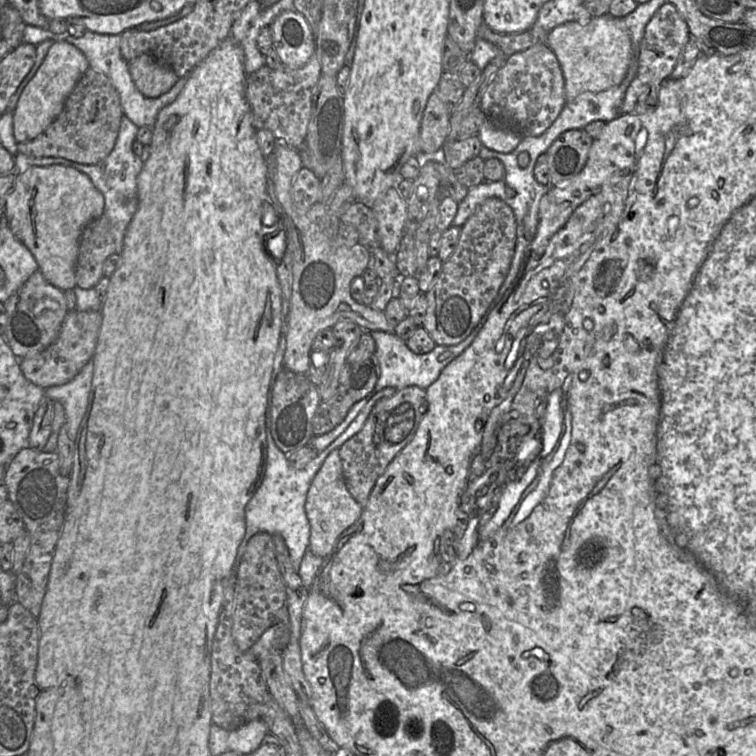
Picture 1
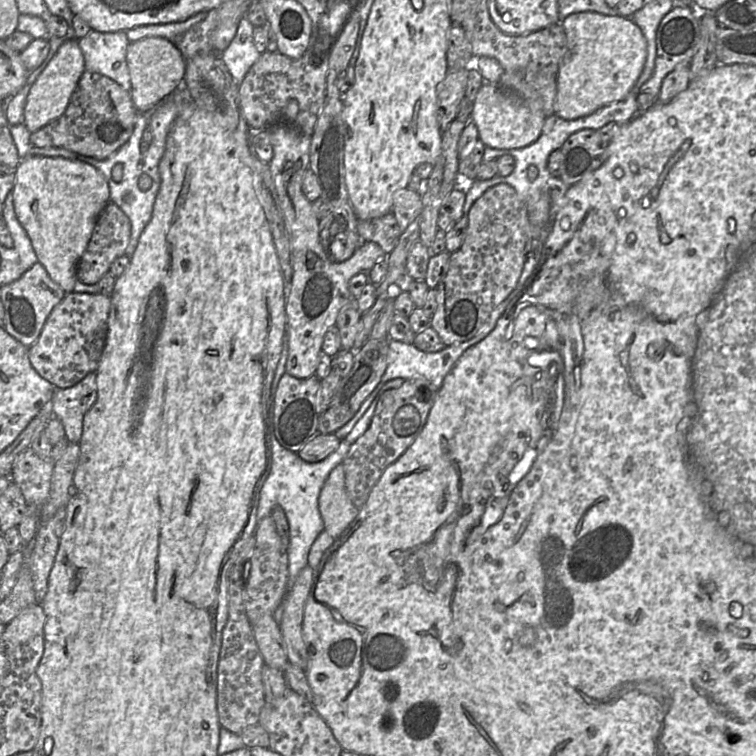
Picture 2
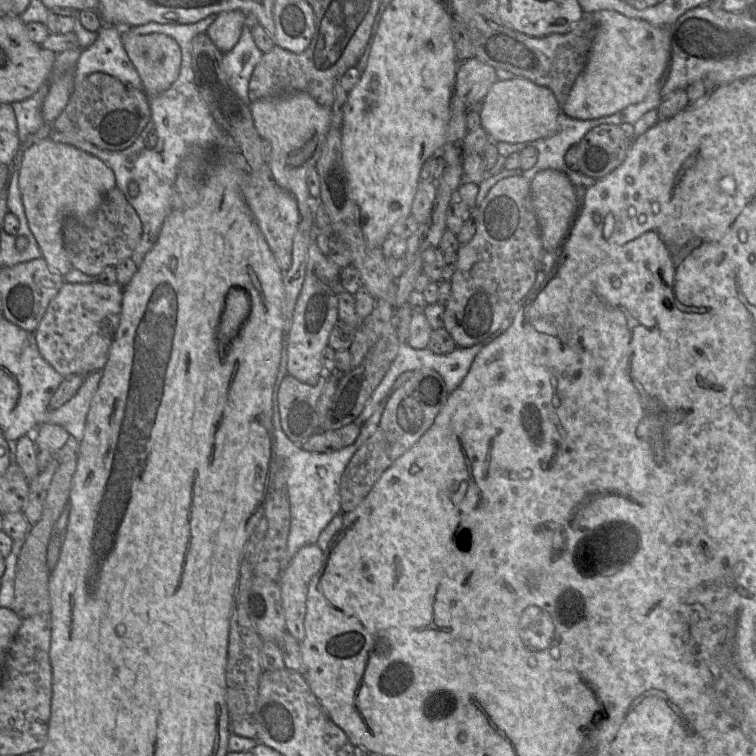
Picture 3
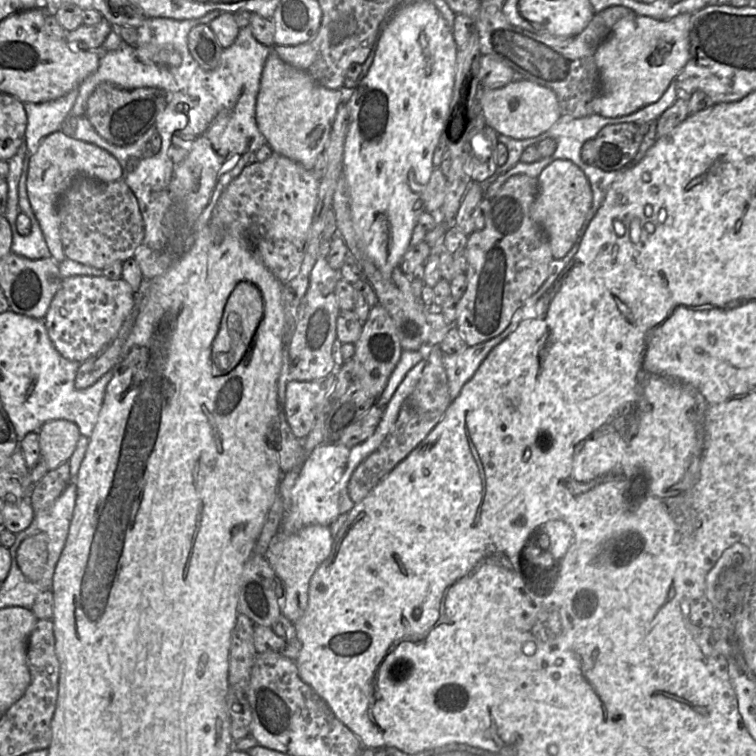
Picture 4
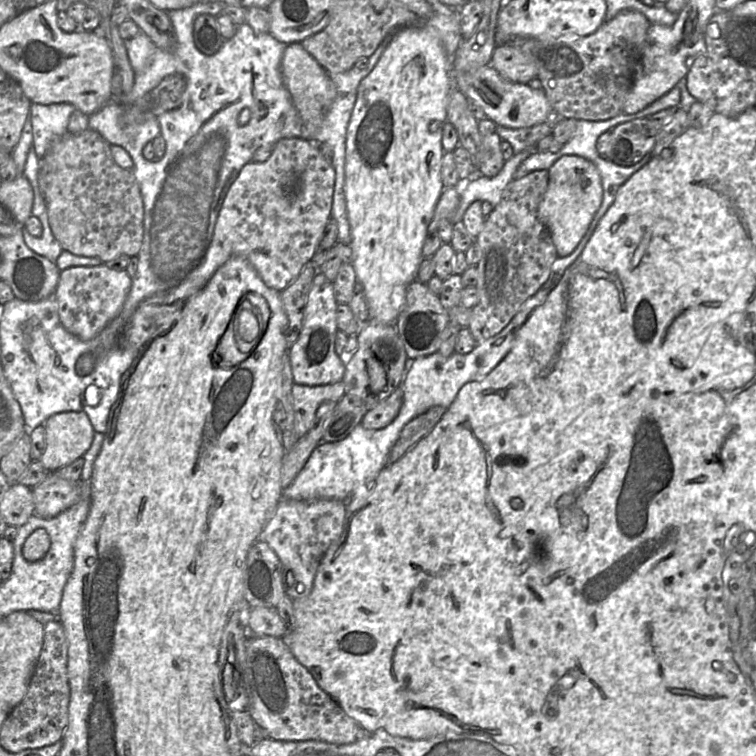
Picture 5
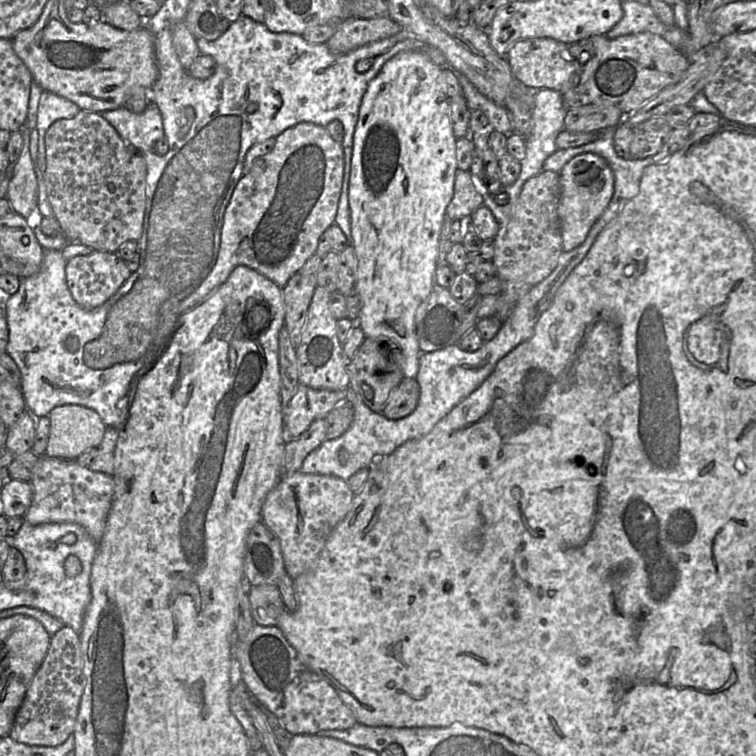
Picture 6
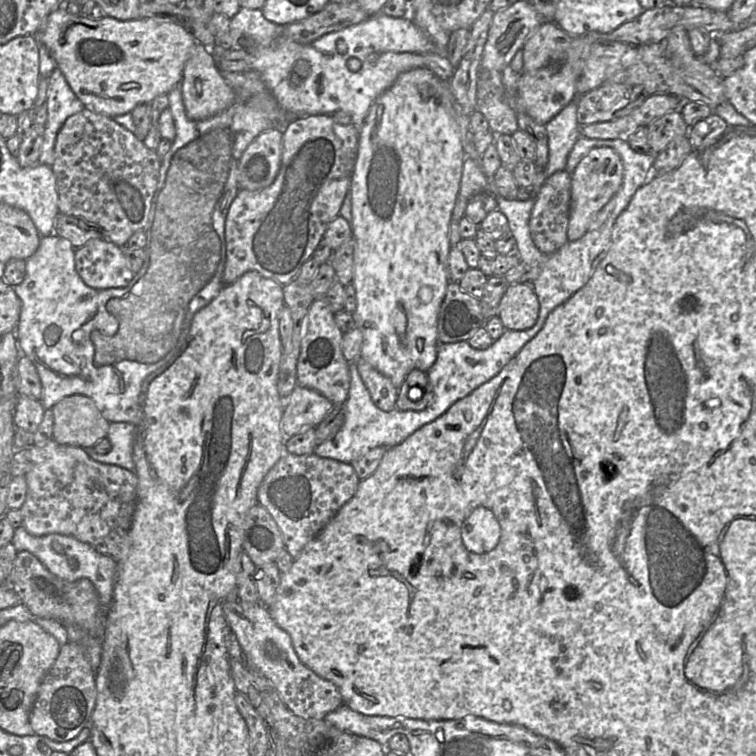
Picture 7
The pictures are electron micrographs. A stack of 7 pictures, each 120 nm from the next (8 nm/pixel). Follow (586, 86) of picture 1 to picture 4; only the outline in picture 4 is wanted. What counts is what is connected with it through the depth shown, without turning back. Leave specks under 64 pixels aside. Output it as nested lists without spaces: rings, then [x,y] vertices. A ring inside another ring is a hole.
[[[684,13],[670,20],[656,20],[636,15],[618,20],[595,52],[600,93],[591,102],[593,114],[608,118],[626,116],[659,100],[689,60],[691,16]]]

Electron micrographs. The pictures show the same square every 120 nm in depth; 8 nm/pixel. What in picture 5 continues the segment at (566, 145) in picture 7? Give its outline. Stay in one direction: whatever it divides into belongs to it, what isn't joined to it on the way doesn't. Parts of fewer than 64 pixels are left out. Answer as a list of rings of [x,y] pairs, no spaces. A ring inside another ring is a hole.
[[[532,147],[514,154],[494,177],[474,175],[470,180],[459,180],[454,187],[459,192],[460,200],[450,220],[451,223],[455,224],[461,221],[466,209],[474,201],[489,201],[493,206],[496,206],[501,200],[504,189],[513,180],[515,171],[525,159],[536,152],[534,149],[535,147]]]

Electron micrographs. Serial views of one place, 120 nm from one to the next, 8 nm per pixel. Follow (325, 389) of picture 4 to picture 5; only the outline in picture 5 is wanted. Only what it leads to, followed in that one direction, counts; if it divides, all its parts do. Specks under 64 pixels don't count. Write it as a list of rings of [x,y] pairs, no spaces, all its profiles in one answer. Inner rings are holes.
[[[343,381],[326,385],[292,386],[292,407],[294,410],[294,430],[298,438],[312,427],[316,410],[325,401],[338,402],[346,394]]]

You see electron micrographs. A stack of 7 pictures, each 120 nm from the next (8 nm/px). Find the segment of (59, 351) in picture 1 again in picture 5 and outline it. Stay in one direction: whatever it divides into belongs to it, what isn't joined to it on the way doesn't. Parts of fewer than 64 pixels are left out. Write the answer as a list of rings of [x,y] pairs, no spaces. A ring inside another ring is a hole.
[[[105,264],[92,267],[72,266],[60,271],[55,299],[61,324],[81,340],[93,339],[120,313],[131,284],[132,278],[126,269],[116,271]]]

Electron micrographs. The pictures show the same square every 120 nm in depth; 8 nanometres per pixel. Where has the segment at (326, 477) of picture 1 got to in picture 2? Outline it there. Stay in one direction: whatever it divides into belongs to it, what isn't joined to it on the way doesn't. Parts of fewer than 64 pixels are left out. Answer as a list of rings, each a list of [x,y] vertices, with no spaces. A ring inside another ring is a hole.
[[[343,463],[329,473],[320,491],[318,508],[324,531],[334,539],[341,536],[358,515],[359,509],[352,503],[346,490]]]

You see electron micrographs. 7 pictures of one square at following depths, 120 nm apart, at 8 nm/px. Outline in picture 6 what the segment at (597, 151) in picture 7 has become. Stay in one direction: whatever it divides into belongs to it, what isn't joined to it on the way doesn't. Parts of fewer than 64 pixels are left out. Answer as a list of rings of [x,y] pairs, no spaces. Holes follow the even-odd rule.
[[[583,153],[564,165],[559,172],[559,179],[558,216],[562,249],[568,252],[584,242],[591,227],[608,206],[614,193],[614,174],[603,157],[594,153]]]

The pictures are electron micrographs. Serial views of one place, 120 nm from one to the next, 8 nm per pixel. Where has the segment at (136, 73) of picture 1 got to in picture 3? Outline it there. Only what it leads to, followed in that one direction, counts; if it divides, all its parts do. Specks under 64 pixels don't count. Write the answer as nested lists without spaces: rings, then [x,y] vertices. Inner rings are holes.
[[[123,30],[121,34],[124,49],[137,70],[143,85],[143,91],[148,99],[153,99],[168,90],[177,80],[182,54],[178,43],[165,34],[153,33],[147,35],[132,34]]]

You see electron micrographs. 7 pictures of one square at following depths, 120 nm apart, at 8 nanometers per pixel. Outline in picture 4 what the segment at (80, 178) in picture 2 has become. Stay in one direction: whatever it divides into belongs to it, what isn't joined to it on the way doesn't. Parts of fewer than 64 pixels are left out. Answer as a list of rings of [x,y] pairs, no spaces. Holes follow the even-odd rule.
[[[60,131],[47,136],[30,159],[27,195],[51,258],[56,263],[65,259],[58,227],[58,202],[63,193],[80,177],[110,183],[122,180],[123,169],[118,160],[108,151],[96,145],[70,138]]]

